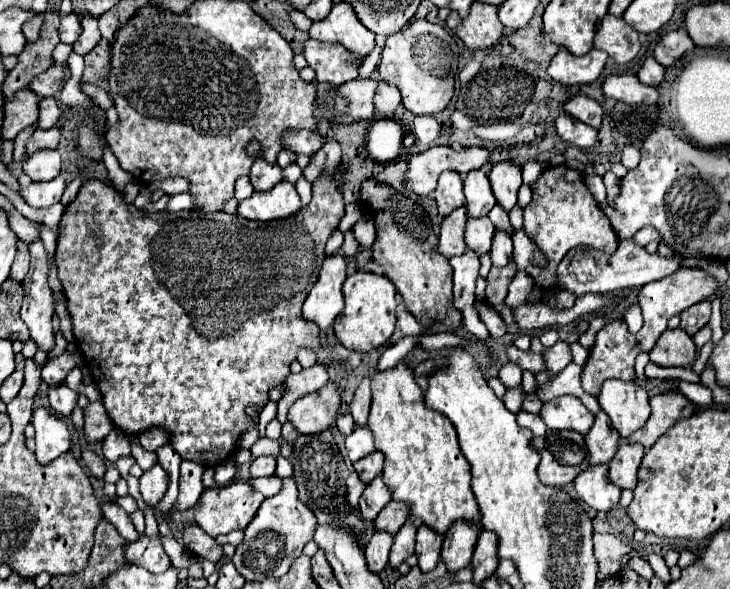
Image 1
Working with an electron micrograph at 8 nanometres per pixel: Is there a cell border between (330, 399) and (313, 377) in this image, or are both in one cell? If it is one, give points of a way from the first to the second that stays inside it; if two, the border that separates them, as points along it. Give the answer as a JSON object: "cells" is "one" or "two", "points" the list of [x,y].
{"cells":"two","points":[[288,422],[289,409],[297,399],[320,391],[321,387],[324,387],[330,381]]}

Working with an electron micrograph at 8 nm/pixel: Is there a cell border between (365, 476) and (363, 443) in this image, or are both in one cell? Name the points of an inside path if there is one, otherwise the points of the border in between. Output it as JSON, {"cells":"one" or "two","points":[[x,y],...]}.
{"cells":"two","points":[[353,462],[357,462],[359,461],[359,459],[364,459],[367,455],[370,455],[371,453],[373,453],[373,451],[376,450]]}

